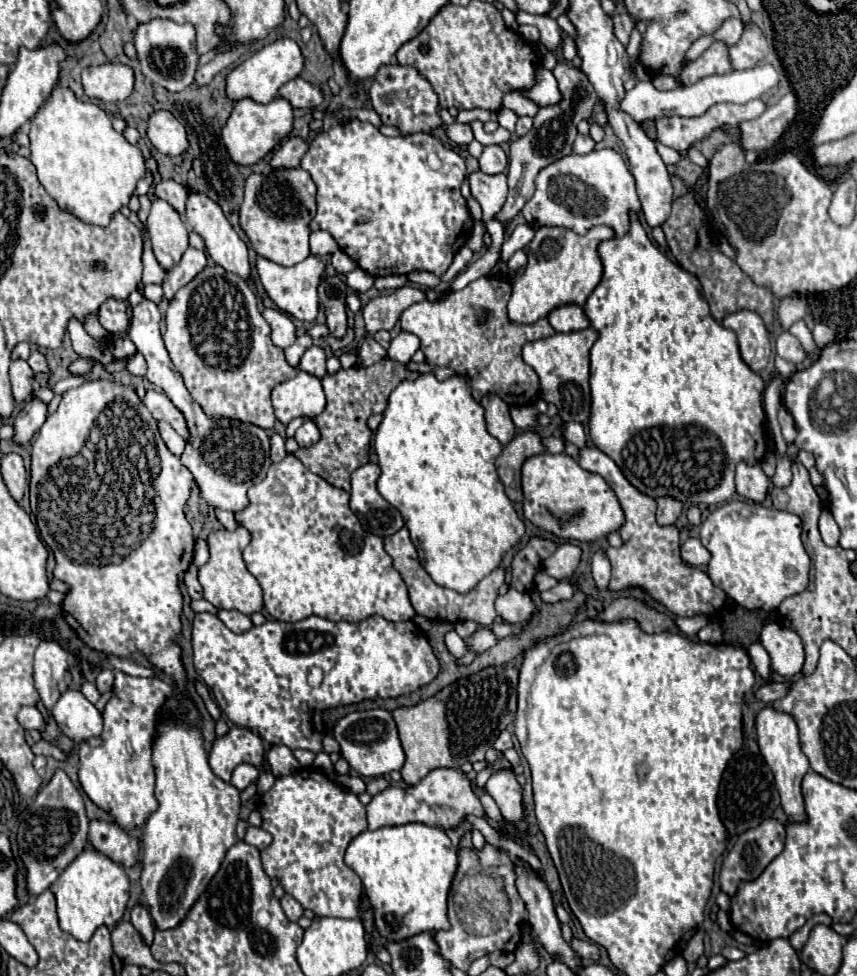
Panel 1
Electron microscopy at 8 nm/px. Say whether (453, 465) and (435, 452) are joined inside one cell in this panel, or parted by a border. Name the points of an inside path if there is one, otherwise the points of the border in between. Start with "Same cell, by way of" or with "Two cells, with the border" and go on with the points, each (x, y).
Same cell, by way of (442, 464)

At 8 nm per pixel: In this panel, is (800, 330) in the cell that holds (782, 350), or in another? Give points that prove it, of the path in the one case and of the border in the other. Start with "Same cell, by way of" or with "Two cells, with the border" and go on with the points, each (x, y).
Two cells, with the border (789, 330), (793, 336), (796, 336), (796, 339), (799, 339), (799, 342), (802, 344), (802, 347), (804, 348), (804, 351), (808, 354), (809, 360)

